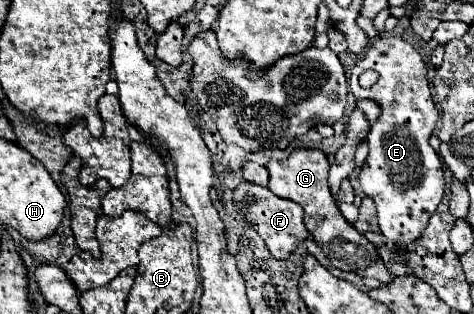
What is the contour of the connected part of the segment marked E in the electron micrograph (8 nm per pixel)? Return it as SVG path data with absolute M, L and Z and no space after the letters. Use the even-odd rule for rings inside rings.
M388 37L377 38L366 51L366 55L356 63L356 67L352 69L352 75L350 75L350 91L354 93L354 97L356 99L372 99L382 109L378 121L372 125L372 129L368 133L370 153L360 169L358 179L360 179L362 191L368 197L372 197L376 203L382 235L392 241L402 241L402 243L412 243L412 241L420 239L420 235L424 233L424 229L428 225L432 211L440 205L440 201L444 197L444 171L440 167L440 159L438 159L436 151L428 145L428 139L432 137L432 133L436 129L440 113L432 101L426 73L428 73L426 63L422 61L420 53L410 43L406 43L400 38ZM366 69L378 71L380 77L378 77L376 85L372 85L372 89L364 91L358 85L358 75Z

